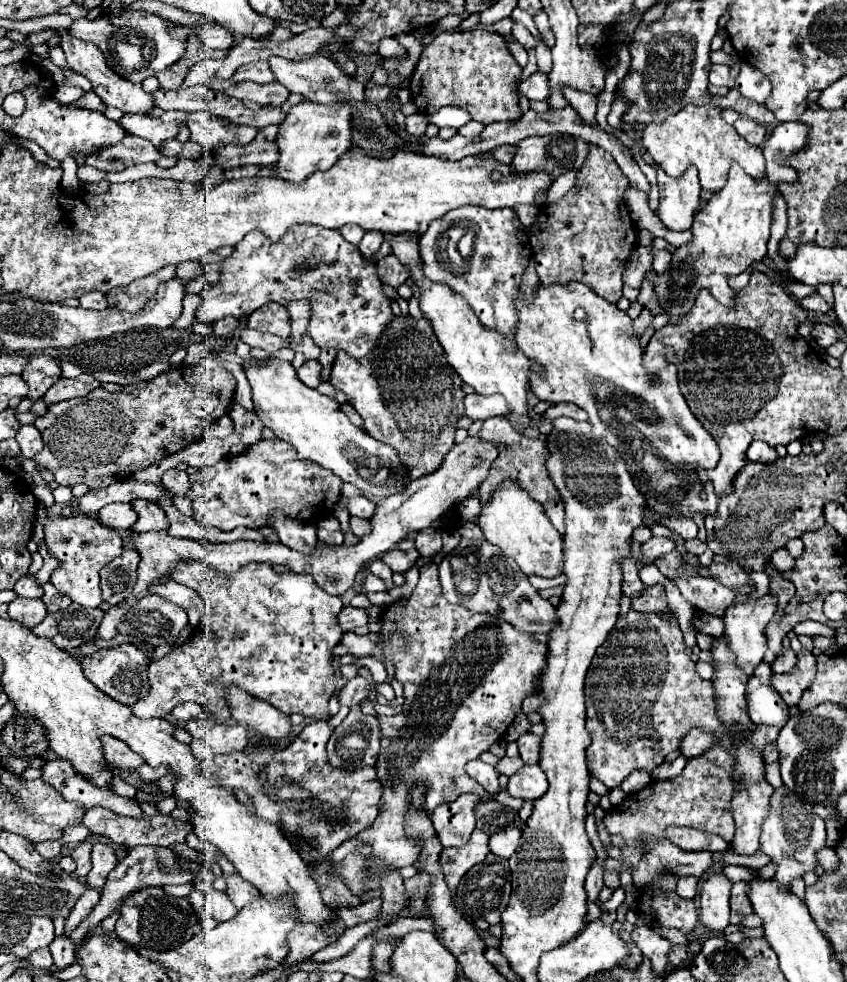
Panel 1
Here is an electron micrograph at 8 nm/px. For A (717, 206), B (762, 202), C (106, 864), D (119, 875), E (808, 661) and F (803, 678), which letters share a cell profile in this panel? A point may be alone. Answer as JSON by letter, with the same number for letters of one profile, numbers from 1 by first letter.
{"A":1,"B":1,"C":2,"D":3,"E":4,"F":4}

